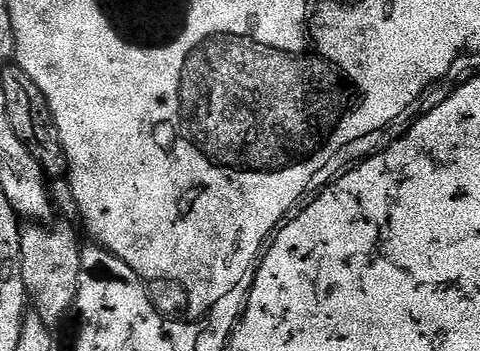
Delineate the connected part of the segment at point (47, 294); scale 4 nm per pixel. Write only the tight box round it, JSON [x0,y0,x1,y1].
[20,221,82,327]

